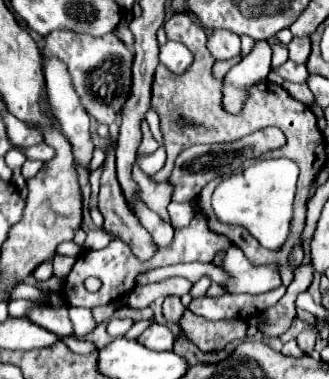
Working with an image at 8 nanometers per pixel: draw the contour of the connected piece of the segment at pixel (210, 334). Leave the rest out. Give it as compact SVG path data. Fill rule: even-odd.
M184 312L184 316L182 316L182 328L184 328L184 332L186 332L186 336L188 336L190 342L194 342L202 352L210 354L210 352L224 350L224 346L230 344L234 338L246 338L248 324L242 322L242 320L216 320L216 322L210 322L206 318L196 316L194 312Z

